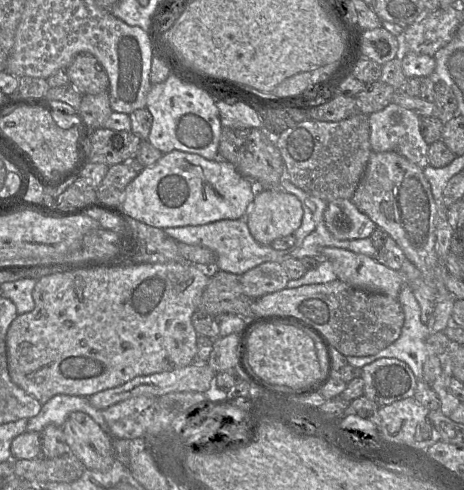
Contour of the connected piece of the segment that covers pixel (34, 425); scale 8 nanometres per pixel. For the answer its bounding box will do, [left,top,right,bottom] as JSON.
[26,394,110,435]

